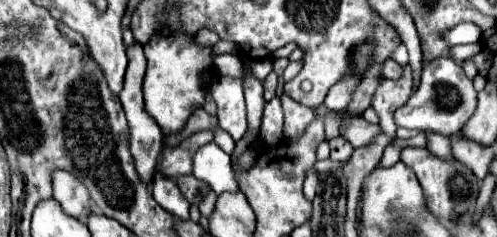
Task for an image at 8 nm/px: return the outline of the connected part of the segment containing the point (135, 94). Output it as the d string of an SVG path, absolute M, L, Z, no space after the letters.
M140 44L130 46L128 58L130 58L130 60L128 60L128 68L126 68L124 90L122 90L122 94L120 94L118 98L120 98L120 102L122 102L122 108L124 108L124 112L126 112L128 126L130 126L130 154L132 154L132 158L134 158L136 174L138 174L138 178L140 178L142 184L150 186L150 184L152 184L152 178L154 178L154 170L156 170L158 158L160 158L164 134L162 134L162 128L156 124L156 120L154 120L154 118L146 112L146 108L144 108L142 78L144 78L144 70L146 70L146 58L144 58L142 46L140 46Z

